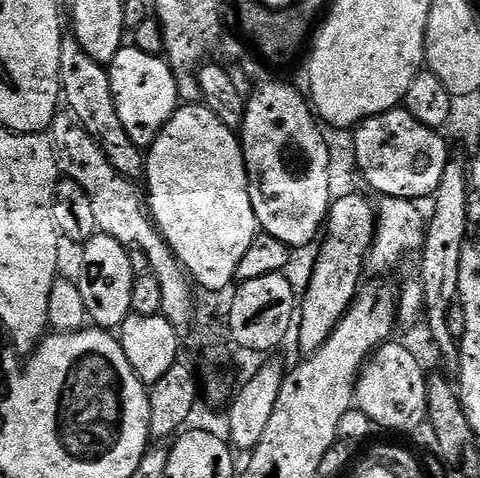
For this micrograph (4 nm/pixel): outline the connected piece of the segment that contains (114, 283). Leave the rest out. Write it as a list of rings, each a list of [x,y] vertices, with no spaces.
[[[98,233],[90,242],[83,244],[82,251],[88,283],[80,283],[80,292],[82,301],[86,301],[89,320],[100,329],[119,329],[126,317],[132,314],[130,293],[134,293],[134,281],[137,276],[131,269],[129,250],[114,241],[114,237]]]

